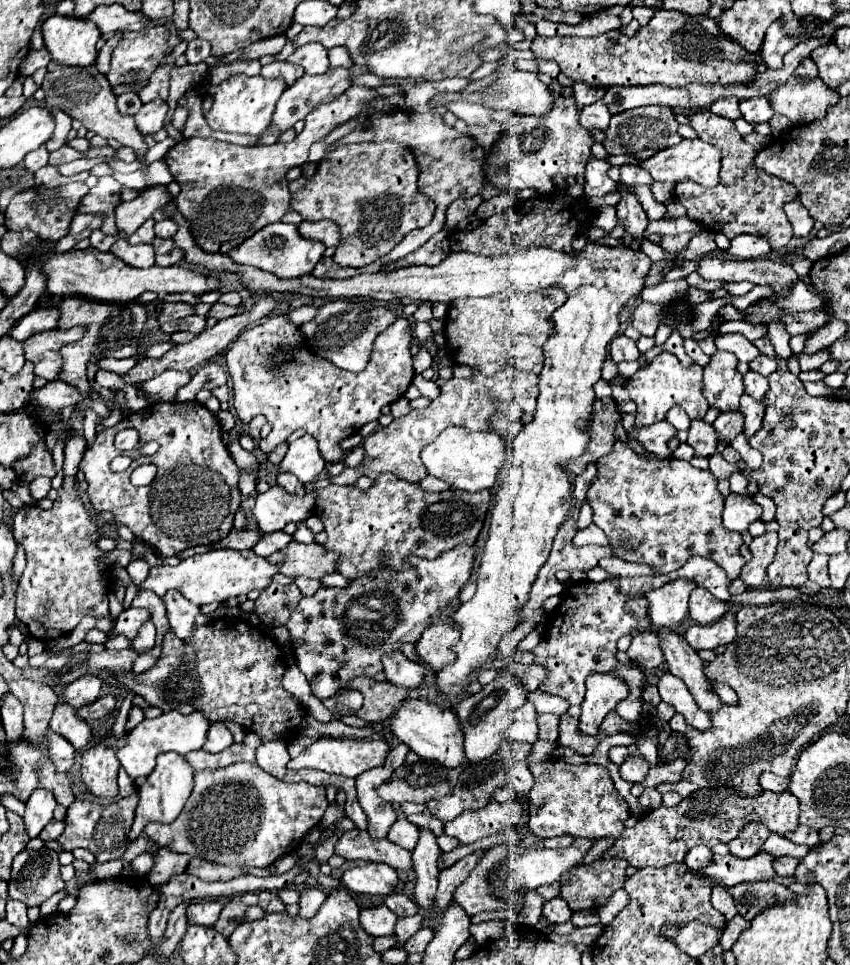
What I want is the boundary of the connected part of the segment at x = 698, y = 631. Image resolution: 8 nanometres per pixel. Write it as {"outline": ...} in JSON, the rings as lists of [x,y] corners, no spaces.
{"outline":[[[729,612],[719,622],[707,626],[691,626],[685,632],[685,640],[693,650],[715,650],[717,646],[725,646],[735,638],[735,616]]]}

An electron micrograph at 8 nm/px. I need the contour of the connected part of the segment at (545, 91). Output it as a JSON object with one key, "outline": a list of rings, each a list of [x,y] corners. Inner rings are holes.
{"outline":[[[503,62],[499,70],[499,80],[487,88],[487,96],[483,100],[485,106],[531,116],[547,116],[551,112],[555,94],[535,72],[521,72],[511,62]],[[497,92],[501,94],[499,98],[495,98]]]}

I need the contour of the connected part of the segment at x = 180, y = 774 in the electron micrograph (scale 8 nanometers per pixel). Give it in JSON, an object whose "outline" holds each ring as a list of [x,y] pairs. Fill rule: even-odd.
{"outline":[[[175,752],[157,756],[155,770],[147,776],[145,784],[139,788],[139,804],[135,810],[135,822],[129,832],[129,840],[135,840],[141,836],[143,826],[149,822],[173,822],[179,812],[183,810],[189,794],[191,794],[191,780],[193,780],[193,768],[187,764],[187,760]]]}

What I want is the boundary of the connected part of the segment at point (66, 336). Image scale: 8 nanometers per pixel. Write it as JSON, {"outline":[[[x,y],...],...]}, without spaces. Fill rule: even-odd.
{"outline":[[[71,328],[71,330],[47,330],[31,336],[25,346],[25,358],[35,364],[35,374],[47,378],[49,382],[55,380],[61,368],[59,348],[63,344],[75,342],[83,336],[85,328]]]}

